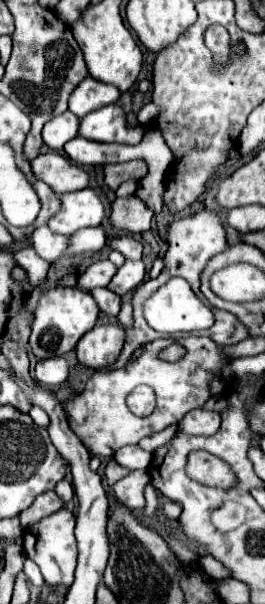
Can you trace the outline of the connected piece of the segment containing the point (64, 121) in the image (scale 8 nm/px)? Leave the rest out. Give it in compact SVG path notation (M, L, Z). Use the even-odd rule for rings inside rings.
M66 111L62 115L56 115L44 125L42 139L52 151L60 151L66 141L78 135L78 125L80 125L80 119L74 113Z

